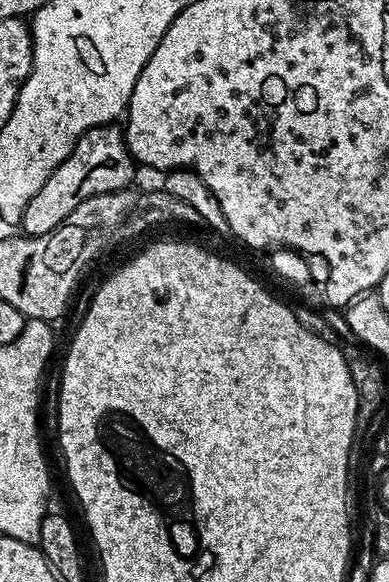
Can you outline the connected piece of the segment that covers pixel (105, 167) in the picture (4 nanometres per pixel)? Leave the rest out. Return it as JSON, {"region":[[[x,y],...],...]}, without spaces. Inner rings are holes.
{"region":[[[116,124],[95,126],[80,137],[70,156],[66,156],[50,180],[42,184],[42,192],[36,193],[34,200],[26,204],[26,212],[19,223],[25,235],[45,234],[63,226],[78,204],[99,194],[115,194],[117,190],[126,190],[133,185],[134,159],[128,151],[125,131],[118,127]]]}

